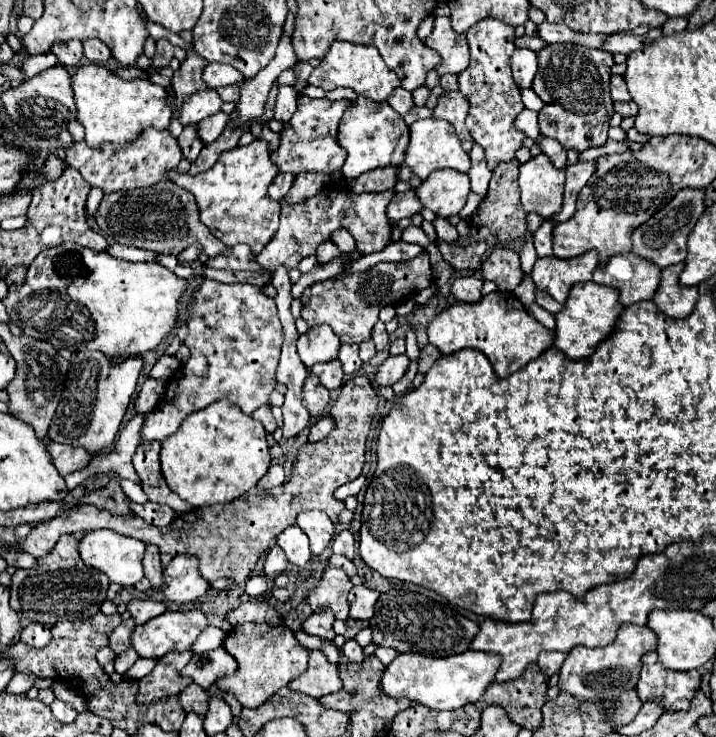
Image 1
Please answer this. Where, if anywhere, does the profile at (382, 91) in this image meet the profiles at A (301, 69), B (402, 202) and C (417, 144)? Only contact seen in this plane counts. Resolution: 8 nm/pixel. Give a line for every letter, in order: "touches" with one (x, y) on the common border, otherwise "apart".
A: touches (309, 76)
B: apart
C: apart

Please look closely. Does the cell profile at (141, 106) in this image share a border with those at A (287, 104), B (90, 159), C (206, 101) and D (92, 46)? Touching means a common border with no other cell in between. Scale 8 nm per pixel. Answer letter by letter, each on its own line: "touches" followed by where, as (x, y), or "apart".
A: apart
B: touches (126, 141)
C: touches (170, 105)
D: touches (94, 62)

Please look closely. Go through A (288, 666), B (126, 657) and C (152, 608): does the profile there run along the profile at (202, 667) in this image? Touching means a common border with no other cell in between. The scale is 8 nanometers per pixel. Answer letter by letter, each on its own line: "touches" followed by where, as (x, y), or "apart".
A: touches (234, 660)
B: apart
C: apart

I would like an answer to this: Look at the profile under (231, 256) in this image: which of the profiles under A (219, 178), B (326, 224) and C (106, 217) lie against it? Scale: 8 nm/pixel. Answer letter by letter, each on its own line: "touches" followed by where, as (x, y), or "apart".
A: touches (244, 244)
B: touches (258, 263)
C: touches (218, 253)

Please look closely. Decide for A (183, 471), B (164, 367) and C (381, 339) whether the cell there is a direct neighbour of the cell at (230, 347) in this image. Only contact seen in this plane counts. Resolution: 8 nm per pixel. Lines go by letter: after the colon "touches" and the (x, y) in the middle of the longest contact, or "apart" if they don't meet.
A: touches (203, 408)
B: touches (174, 373)
C: apart

